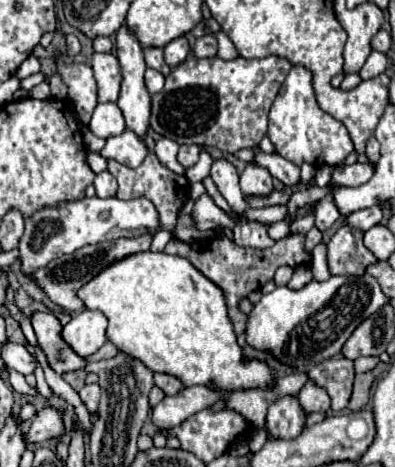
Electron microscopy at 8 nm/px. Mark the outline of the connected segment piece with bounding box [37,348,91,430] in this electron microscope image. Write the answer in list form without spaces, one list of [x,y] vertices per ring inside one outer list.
[[[37,348],[37,356],[39,356],[39,362],[41,362],[41,366],[45,368],[45,380],[47,380],[47,384],[49,384],[49,388],[53,390],[53,394],[57,394],[57,396],[61,396],[61,398],[65,398],[69,404],[73,404],[75,406],[75,410],[77,410],[77,414],[79,414],[79,418],[81,418],[81,422],[83,422],[83,426],[87,428],[87,430],[91,430],[91,422],[89,422],[89,412],[87,412],[87,408],[83,406],[83,402],[81,402],[81,398],[79,398],[79,394],[59,376],[59,374],[55,374],[49,366],[47,366],[47,360],[45,360],[45,354]]]

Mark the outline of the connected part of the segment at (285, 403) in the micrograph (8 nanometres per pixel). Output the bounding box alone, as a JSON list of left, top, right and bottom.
[267,396,305,440]

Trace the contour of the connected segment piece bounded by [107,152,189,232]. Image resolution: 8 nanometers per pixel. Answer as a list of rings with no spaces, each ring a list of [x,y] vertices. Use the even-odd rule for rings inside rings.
[[[149,152],[149,156],[143,160],[143,164],[139,168],[127,168],[115,160],[107,160],[107,170],[117,178],[117,198],[131,200],[146,197],[151,200],[159,212],[159,230],[173,232],[173,228],[177,224],[177,214],[183,208],[183,204],[189,200],[189,180],[185,176],[179,176],[179,174],[167,170],[165,166],[161,166],[153,152]]]

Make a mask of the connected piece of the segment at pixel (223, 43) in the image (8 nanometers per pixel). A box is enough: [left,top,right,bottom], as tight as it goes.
[215,32,239,60]

